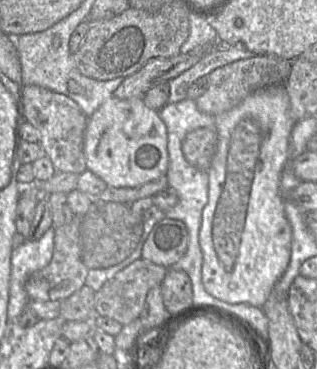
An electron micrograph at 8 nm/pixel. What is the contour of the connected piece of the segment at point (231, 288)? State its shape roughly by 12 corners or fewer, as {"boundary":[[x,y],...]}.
{"boundary":[[284,84],[214,117],[206,291],[262,307],[290,262]]}

